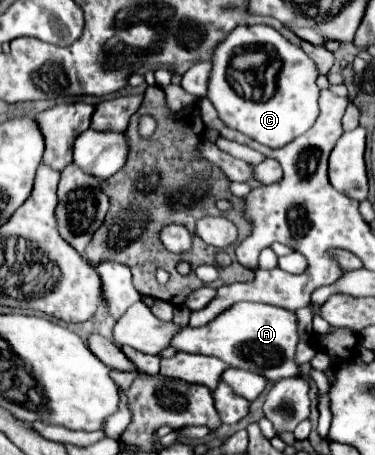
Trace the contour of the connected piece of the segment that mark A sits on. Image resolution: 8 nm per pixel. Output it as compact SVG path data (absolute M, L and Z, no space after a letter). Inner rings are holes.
M238 302L202 328L186 326L180 334L174 336L172 346L192 354L216 356L232 368L252 370L270 382L276 382L280 378L300 374L300 366L294 360L298 340L298 318L294 312L270 304Z

